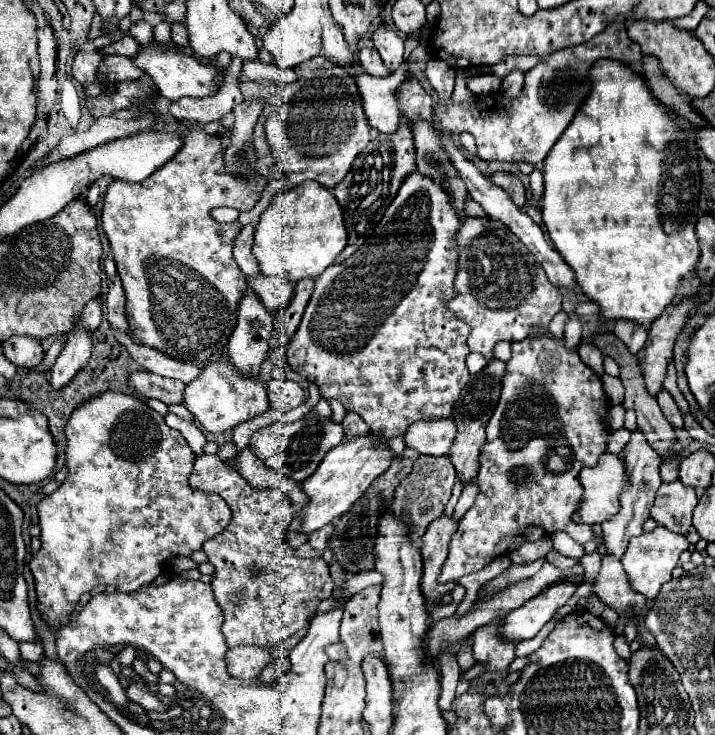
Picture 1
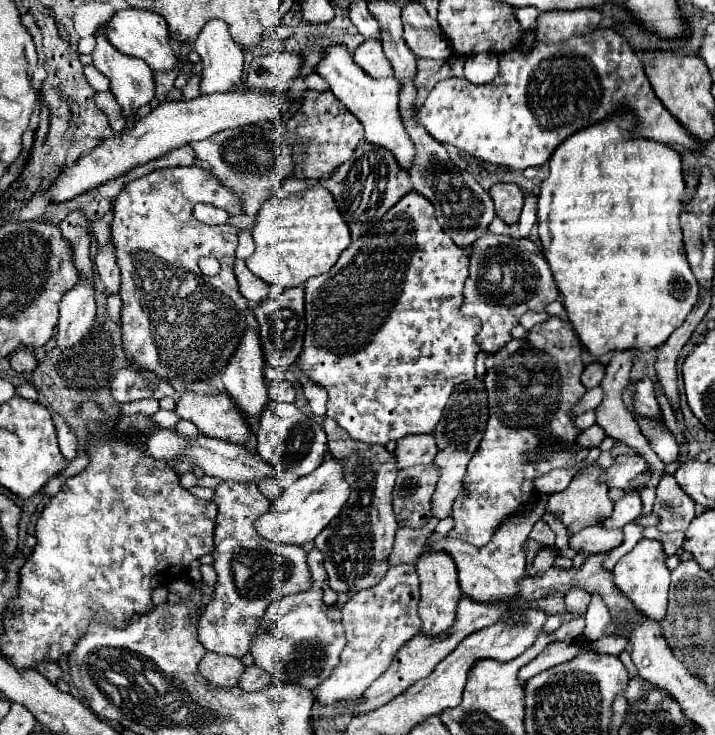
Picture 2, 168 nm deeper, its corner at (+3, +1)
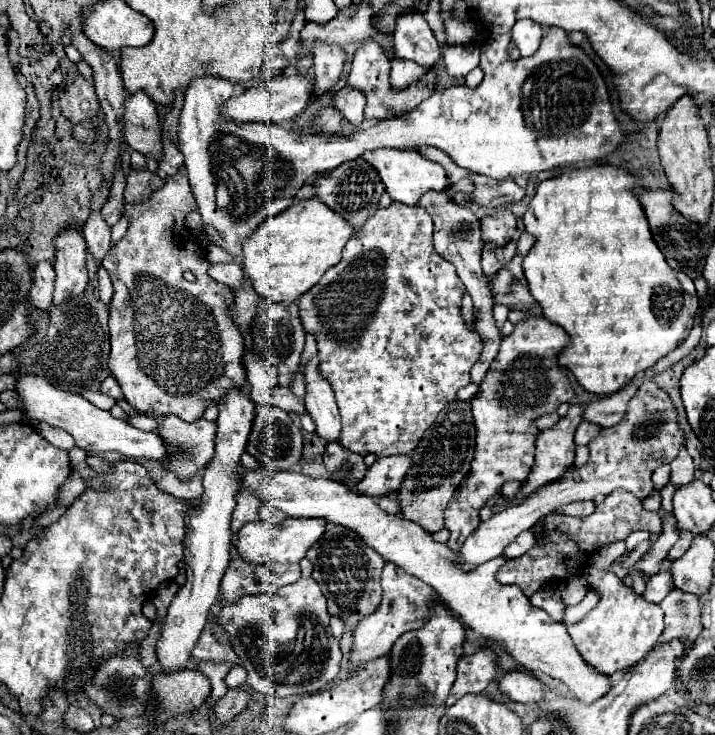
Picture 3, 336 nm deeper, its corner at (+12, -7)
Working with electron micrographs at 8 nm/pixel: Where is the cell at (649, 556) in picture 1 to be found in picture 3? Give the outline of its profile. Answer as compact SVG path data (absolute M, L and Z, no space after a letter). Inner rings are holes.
M586 568L584 578L600 594L600 602L576 626L568 628L582 658L602 674L614 674L620 668L638 664L654 648L664 630L664 612L660 604L648 602L642 594L636 594L632 586L626 586L624 580L610 570Z

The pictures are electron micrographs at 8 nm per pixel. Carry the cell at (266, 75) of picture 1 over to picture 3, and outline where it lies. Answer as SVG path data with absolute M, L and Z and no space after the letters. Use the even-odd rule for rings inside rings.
M342 88L336 94L332 94L334 106L344 114L344 118L352 124L362 122L362 110L364 110L364 94L354 92L354 88Z

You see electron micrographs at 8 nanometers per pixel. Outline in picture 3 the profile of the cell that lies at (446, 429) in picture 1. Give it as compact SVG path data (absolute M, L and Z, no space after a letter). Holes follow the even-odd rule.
M394 454L394 456L380 456L366 472L364 480L358 484L358 492L362 494L376 494L384 496L394 492L402 486L408 470L412 468L410 454Z

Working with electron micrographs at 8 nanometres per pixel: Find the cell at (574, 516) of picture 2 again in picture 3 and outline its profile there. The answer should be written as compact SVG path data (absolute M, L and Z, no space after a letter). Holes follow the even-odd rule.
M572 502L572 504L566 504L564 508L558 508L556 512L560 514L566 514L566 516L590 516L594 512L594 502Z

